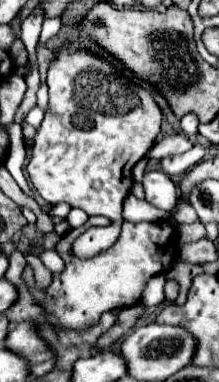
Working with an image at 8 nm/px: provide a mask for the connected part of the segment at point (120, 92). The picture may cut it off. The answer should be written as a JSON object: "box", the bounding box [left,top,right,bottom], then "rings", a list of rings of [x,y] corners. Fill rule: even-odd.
{"box":[28,45,162,223],"rings":[[[78,45],[62,47],[56,61],[48,69],[50,103],[42,125],[34,137],[28,175],[40,197],[52,205],[64,201],[88,215],[104,215],[114,223],[122,223],[122,203],[132,187],[132,167],[152,149],[160,133],[162,111],[154,103],[150,91],[130,87],[124,77],[114,77],[110,63],[86,53]]]}

